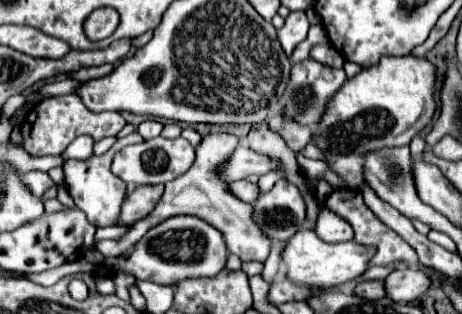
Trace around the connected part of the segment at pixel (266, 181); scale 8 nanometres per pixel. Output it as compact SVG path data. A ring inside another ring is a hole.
M271 171L271 173L267 173L267 175L263 175L261 179L259 179L259 189L265 193L265 191L269 191L279 179L285 179L285 175L283 175L283 171Z

